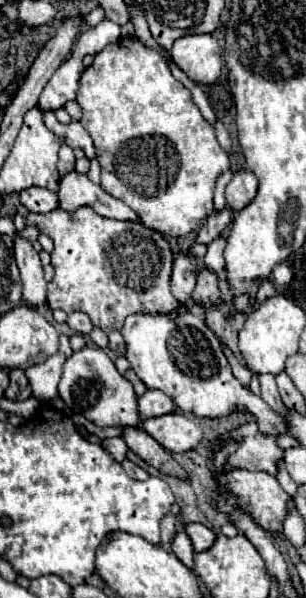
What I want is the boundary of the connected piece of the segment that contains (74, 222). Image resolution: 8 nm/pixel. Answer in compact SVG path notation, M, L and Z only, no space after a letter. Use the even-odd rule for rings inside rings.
M90 207L72 213L56 211L46 215L30 213L28 225L38 225L52 241L52 267L56 271L48 285L50 309L84 311L108 339L110 349L124 355L126 345L118 333L122 321L132 313L172 313L182 305L170 291L172 251L162 233L132 221L114 221Z

